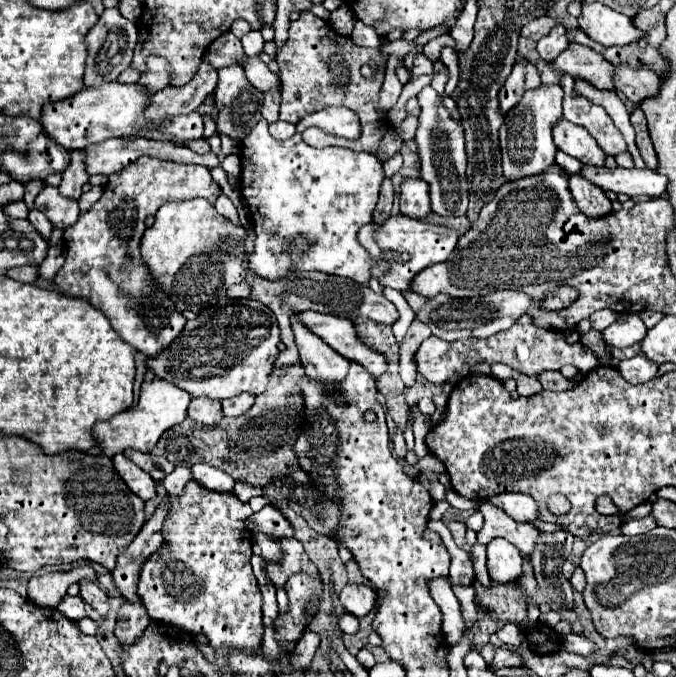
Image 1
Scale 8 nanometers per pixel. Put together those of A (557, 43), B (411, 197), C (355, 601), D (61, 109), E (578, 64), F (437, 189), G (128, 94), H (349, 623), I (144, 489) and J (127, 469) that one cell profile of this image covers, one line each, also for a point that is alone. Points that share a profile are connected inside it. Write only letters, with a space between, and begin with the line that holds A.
A
B
C
D G
E
F
H
I J

